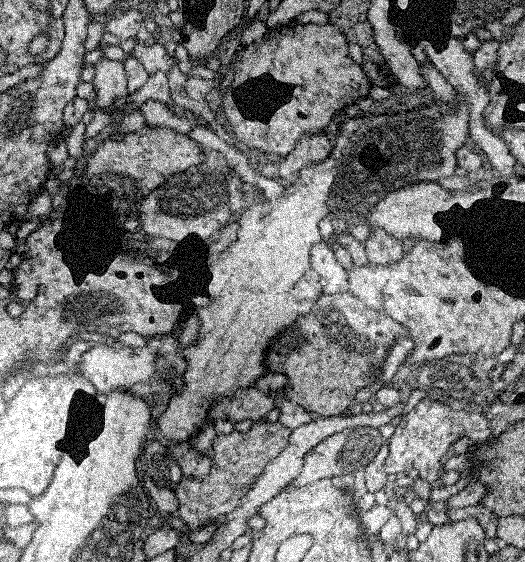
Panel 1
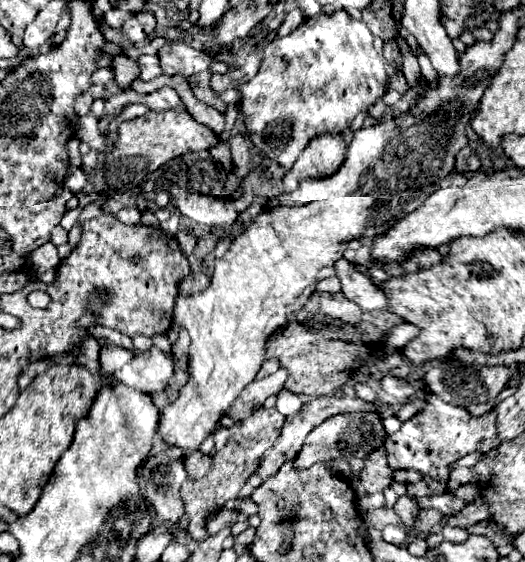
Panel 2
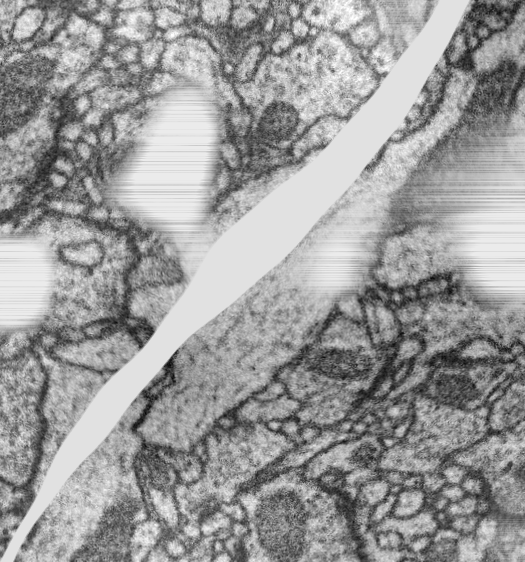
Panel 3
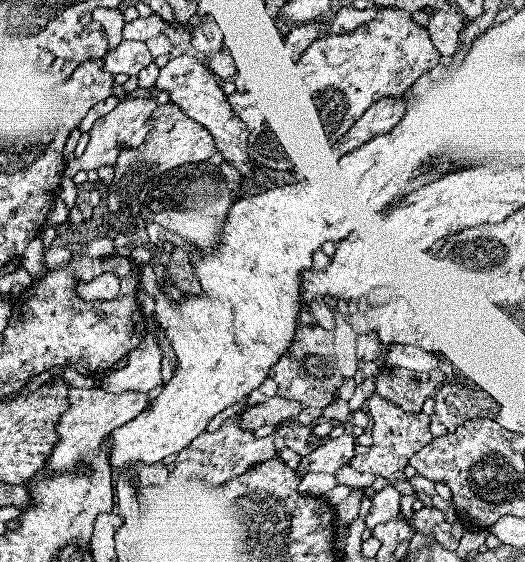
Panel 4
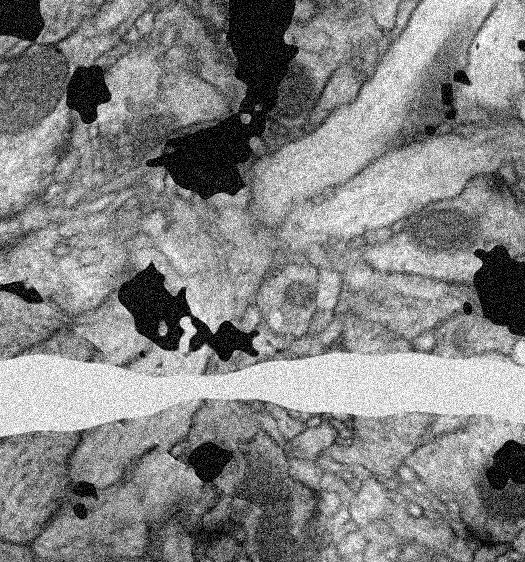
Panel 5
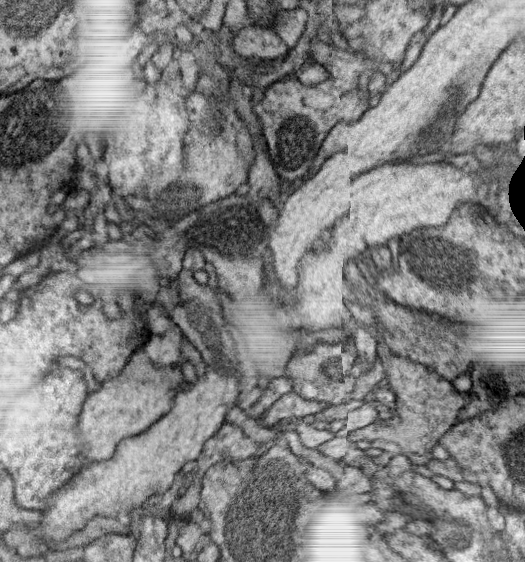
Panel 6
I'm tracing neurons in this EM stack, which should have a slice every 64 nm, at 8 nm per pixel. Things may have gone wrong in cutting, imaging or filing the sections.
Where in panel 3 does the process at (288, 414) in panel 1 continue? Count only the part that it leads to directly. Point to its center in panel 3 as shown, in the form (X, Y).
(290, 429)

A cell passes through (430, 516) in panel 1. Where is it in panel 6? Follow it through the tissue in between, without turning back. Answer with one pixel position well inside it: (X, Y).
(496, 517)

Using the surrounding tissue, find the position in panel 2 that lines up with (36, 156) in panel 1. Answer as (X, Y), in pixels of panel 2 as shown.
(50, 146)

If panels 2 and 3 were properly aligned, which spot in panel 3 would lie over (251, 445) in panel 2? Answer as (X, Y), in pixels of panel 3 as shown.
(246, 457)

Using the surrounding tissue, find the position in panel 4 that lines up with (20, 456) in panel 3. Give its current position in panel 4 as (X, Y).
(19, 463)

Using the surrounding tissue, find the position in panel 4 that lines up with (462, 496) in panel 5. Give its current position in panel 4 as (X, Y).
(451, 484)

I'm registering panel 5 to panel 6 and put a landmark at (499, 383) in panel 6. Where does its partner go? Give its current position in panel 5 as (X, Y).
(465, 340)

